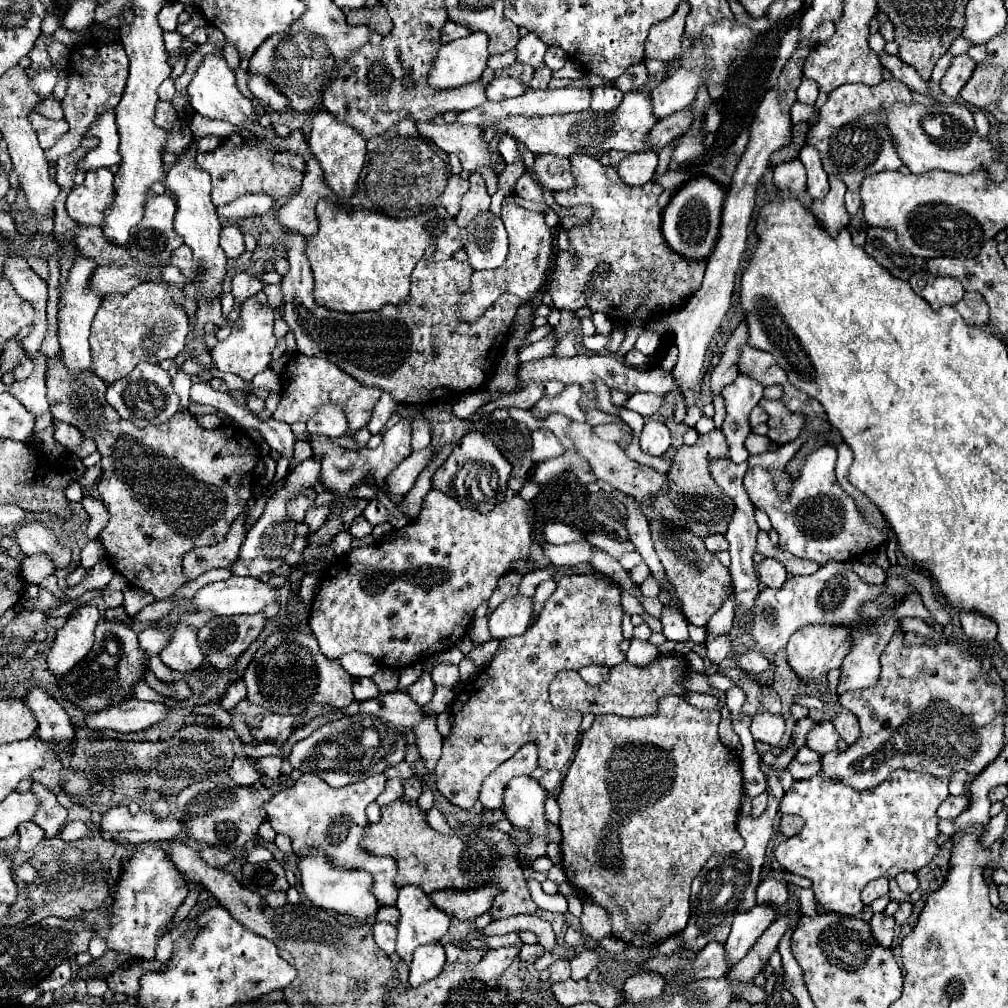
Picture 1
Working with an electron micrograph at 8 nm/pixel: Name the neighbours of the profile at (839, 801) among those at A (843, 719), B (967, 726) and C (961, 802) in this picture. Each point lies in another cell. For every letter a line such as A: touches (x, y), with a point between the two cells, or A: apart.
A: apart
B: touches (883, 780)
C: touches (939, 806)

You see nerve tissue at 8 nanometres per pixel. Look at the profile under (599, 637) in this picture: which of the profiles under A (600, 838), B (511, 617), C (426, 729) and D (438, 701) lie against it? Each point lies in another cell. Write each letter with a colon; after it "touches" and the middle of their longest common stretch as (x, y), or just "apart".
A: touches (576, 745)
B: touches (519, 634)
C: touches (439, 757)
D: touches (452, 701)

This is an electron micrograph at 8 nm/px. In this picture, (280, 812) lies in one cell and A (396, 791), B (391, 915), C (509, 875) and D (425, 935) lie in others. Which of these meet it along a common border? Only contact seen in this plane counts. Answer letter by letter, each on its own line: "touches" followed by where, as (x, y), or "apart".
A: touches (382, 791)
B: touches (387, 905)
C: touches (380, 856)
D: touches (397, 896)

